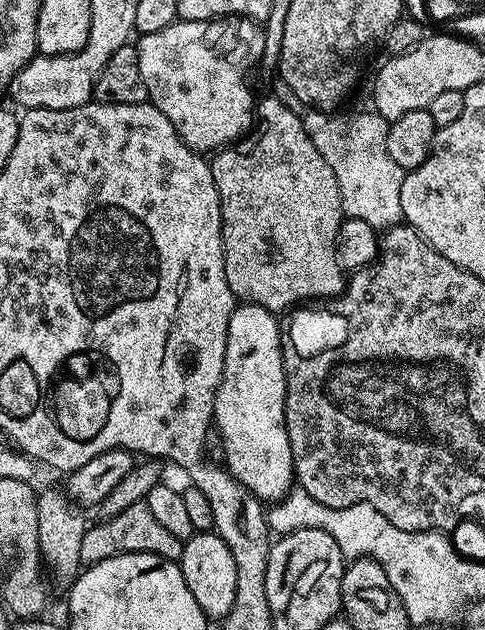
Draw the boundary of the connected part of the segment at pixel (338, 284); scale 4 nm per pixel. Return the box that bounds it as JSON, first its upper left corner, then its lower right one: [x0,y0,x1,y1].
[210,97,345,313]

